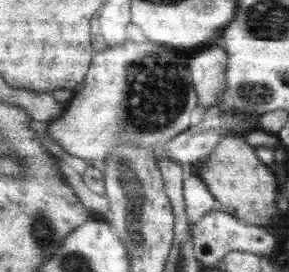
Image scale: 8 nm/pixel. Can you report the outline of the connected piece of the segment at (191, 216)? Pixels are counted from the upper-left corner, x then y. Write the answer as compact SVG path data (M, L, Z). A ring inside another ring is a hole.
M186 171L183 179L183 190L189 224L195 224L210 210L223 210L222 204L213 198L206 184L198 175Z

